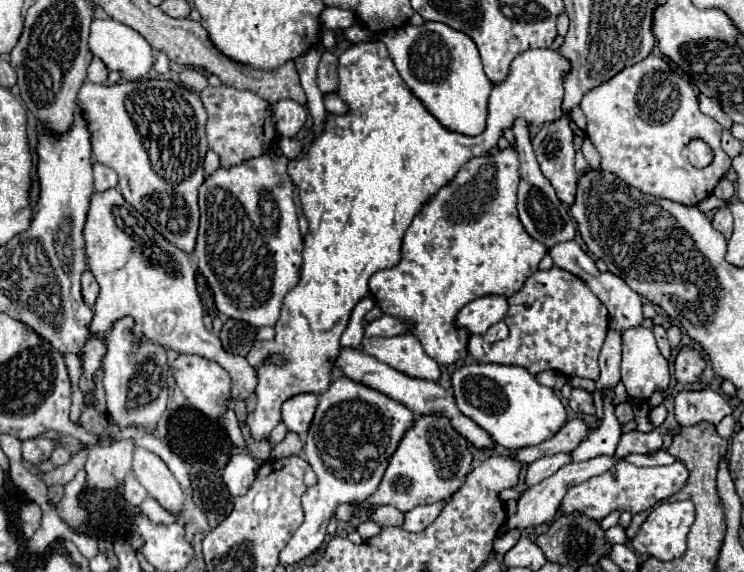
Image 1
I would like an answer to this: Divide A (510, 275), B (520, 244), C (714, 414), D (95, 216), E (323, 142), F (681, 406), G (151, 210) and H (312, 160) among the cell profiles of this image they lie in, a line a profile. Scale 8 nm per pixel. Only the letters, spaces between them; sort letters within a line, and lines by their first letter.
A B
C F
D
E H
G

